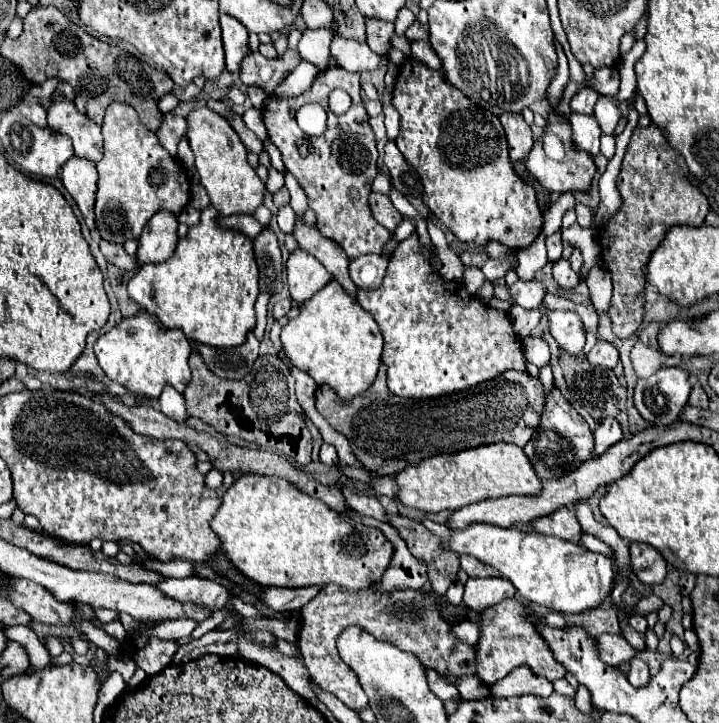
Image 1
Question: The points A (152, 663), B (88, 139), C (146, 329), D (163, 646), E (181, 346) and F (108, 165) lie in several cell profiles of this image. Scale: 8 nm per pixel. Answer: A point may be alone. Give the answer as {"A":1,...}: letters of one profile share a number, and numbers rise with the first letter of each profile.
{"A":1,"B":2,"C":3,"D":1,"E":3,"F":4}

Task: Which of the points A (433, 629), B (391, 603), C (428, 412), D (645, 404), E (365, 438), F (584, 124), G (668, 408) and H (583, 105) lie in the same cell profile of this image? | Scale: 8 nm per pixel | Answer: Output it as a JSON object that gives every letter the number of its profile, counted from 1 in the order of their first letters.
{"A":1,"B":1,"C":2,"D":3,"E":2,"F":4,"G":3,"H":5}

